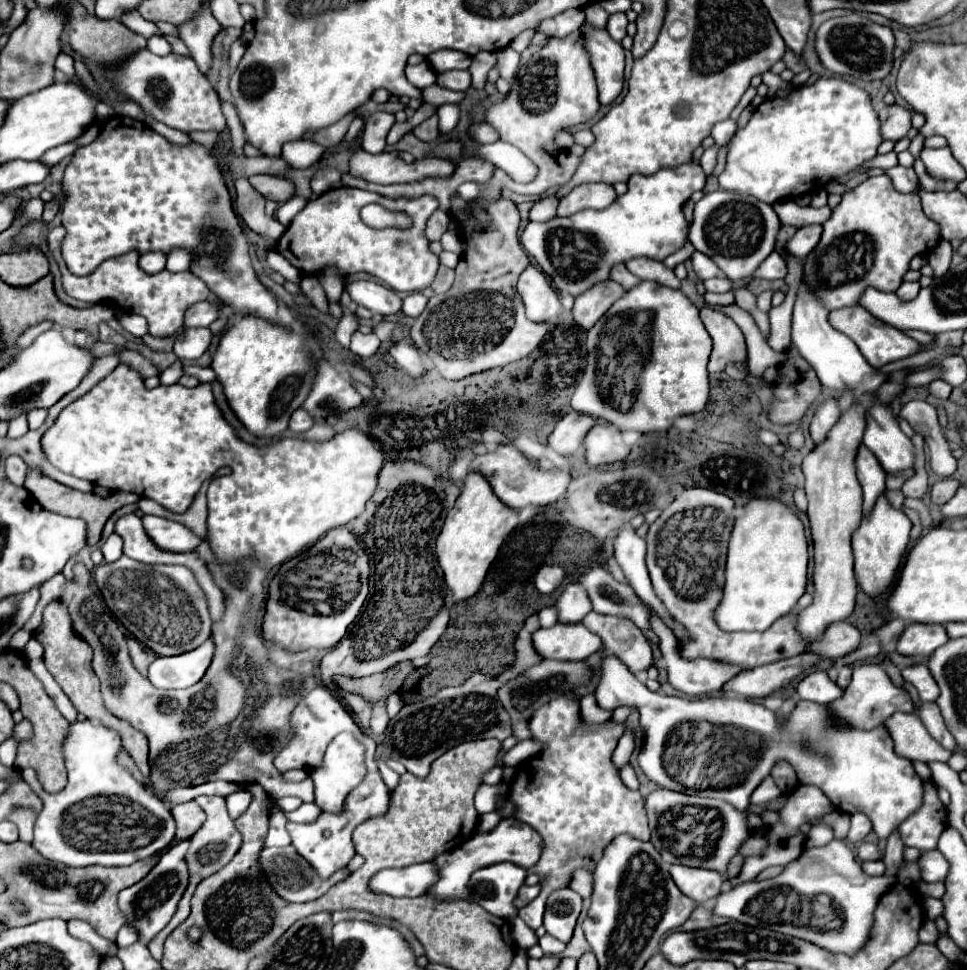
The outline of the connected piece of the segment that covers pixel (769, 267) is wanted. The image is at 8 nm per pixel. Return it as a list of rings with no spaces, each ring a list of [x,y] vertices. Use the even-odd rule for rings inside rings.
[[[778,251],[770,253],[764,259],[764,263],[758,267],[754,277],[760,277],[760,279],[784,279],[786,277],[786,261],[784,261],[784,257]]]

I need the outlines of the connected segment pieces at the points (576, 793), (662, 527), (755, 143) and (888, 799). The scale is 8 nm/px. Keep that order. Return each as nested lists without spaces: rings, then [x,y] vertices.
[[[562,693],[534,711],[528,727],[532,739],[542,743],[542,751],[516,767],[508,791],[508,801],[514,805],[512,817],[534,827],[544,839],[542,855],[532,867],[540,877],[542,891],[518,911],[518,917],[530,929],[542,925],[546,899],[552,891],[568,887],[578,869],[594,873],[606,843],[622,833],[640,841],[650,839],[644,799],[640,791],[630,791],[622,783],[618,767],[612,761],[624,725],[612,719],[600,725],[586,725],[578,709],[580,697]]]
[[[700,487],[682,491],[648,529],[646,567],[650,571],[656,597],[664,603],[672,619],[690,635],[690,639],[680,647],[680,655],[684,659],[702,657],[738,665],[742,669],[754,669],[764,663],[794,657],[804,651],[804,645],[794,629],[796,613],[780,617],[762,633],[726,633],[714,623],[712,613],[724,587],[728,533],[734,525],[732,511],[734,501],[722,493]]]
[[[836,77],[818,79],[808,87],[794,89],[784,99],[766,99],[754,111],[748,125],[736,131],[736,135],[730,139],[726,167],[718,177],[720,187],[726,191],[752,195],[764,203],[776,203],[780,199],[816,193],[818,189],[824,189],[824,185],[832,179],[846,175],[862,161],[876,155],[876,149],[882,143],[878,129],[880,123],[866,91],[852,87],[852,83]]]
[[[610,655],[602,659],[602,673],[594,695],[604,709],[632,705],[640,711],[640,725],[644,729],[640,767],[658,787],[730,803],[748,815],[748,827],[754,837],[764,833],[764,823],[758,815],[748,813],[748,799],[778,761],[794,767],[800,785],[820,787],[838,811],[868,815],[878,839],[886,839],[922,803],[922,779],[908,759],[896,755],[886,727],[880,725],[870,731],[850,727],[838,721],[828,705],[798,701],[782,725],[774,711],[740,697],[688,701],[686,697],[652,693],[626,671],[620,659]]]

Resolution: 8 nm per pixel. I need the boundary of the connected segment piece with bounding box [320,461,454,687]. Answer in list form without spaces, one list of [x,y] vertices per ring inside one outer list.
[[[406,461],[386,463],[378,475],[378,487],[374,495],[368,499],[364,513],[352,521],[354,525],[352,533],[364,543],[370,559],[374,553],[376,561],[374,593],[368,599],[364,613],[358,617],[354,631],[348,631],[348,635],[322,657],[320,679],[326,687],[330,687],[332,675],[366,677],[390,669],[392,663],[396,661],[410,661],[414,659],[414,655],[426,655],[430,647],[446,631],[450,617],[448,611],[454,603],[450,601],[450,589],[442,579],[442,571],[434,555],[434,539],[438,537],[438,531],[446,517],[446,507],[442,503],[442,487],[432,487],[432,485],[434,485],[434,475],[424,465],[406,463]]]

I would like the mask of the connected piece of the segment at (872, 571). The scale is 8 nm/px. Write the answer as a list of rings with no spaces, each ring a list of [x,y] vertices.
[[[884,493],[876,499],[876,505],[872,507],[872,511],[862,517],[860,527],[852,535],[852,549],[854,549],[854,573],[858,579],[858,585],[866,595],[876,597],[890,587],[902,563],[902,555],[906,553],[906,547],[910,541],[910,529],[912,529],[910,519],[902,511],[890,505]]]

